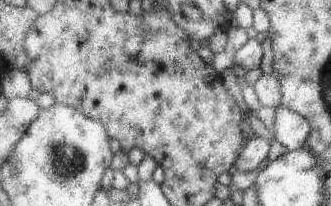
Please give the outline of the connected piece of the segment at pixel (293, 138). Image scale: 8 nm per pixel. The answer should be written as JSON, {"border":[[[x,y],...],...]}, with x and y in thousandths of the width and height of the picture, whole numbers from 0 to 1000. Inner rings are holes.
{"border":[[[852,510],[837,534],[831,631],[840,684],[885,738],[924,723],[946,607],[921,558]]]}

